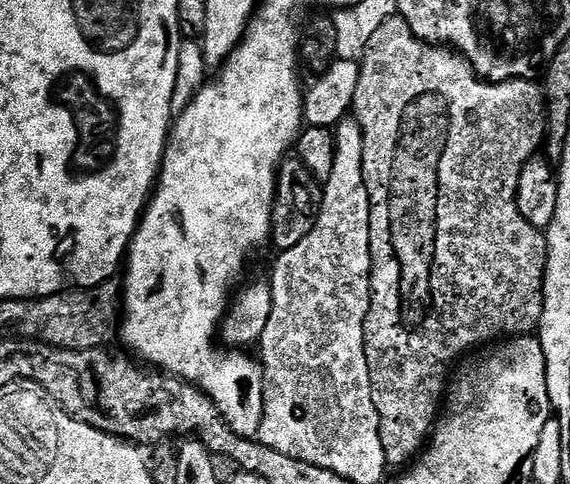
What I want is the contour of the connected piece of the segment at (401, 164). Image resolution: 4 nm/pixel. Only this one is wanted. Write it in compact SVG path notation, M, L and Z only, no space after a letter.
M396 16L385 20L385 24L377 28L376 34L369 39L369 48L365 48L365 56L359 67L353 117L358 122L365 140L363 175L371 205L371 307L363 329L365 356L369 364L373 404L379 413L381 448L385 448L388 467L406 467L424 449L436 425L449 379L460 359L470 355L470 350L474 346L486 347L496 340L527 336L539 329L539 321L543 315L543 281L547 271L547 240L544 231L533 228L533 224L529 224L529 220L521 216L521 208L517 204L517 188L525 164L540 153L547 137L547 95L542 85L535 80L513 78L510 82L489 82L480 78L462 54L456 54L450 48L436 46L430 42L422 42L411 31L406 20Z

